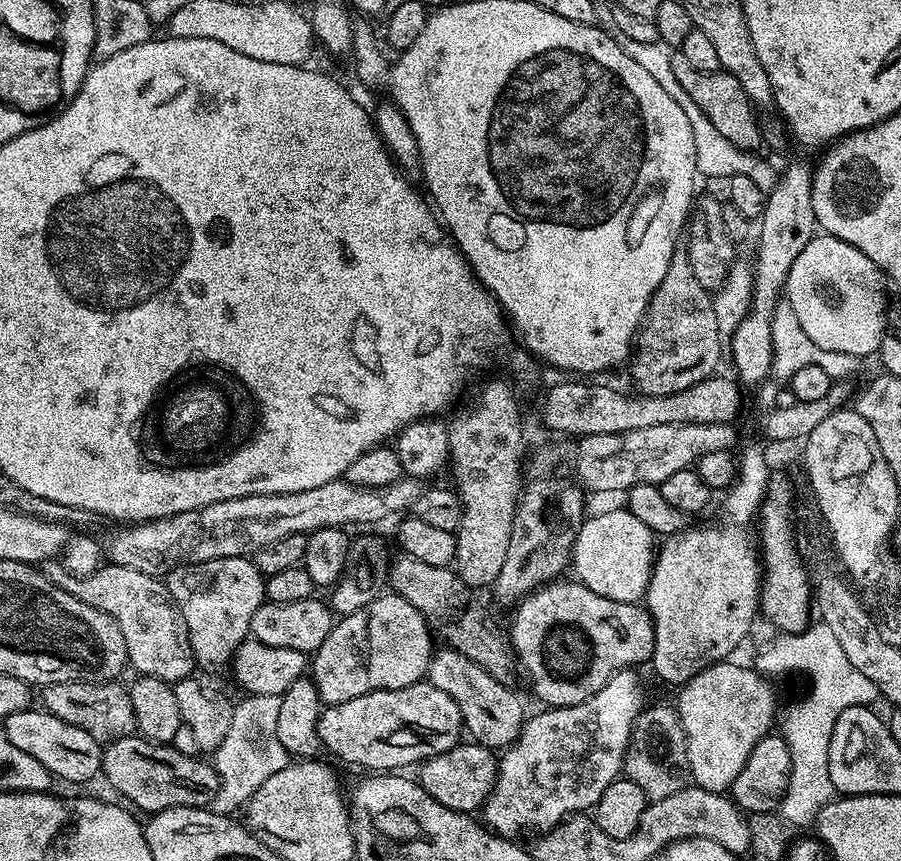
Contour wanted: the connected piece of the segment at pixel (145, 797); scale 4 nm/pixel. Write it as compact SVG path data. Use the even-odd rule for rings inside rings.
M139 734L111 741L103 749L100 767L109 786L118 795L125 796L133 809L141 808L144 814L174 806L208 806L219 790L219 776L207 759L182 754L171 744L153 744Z

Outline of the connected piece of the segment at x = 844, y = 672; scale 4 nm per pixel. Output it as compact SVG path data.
M822 622L809 623L808 627L803 628L800 632L776 634L776 637L757 654L754 667L757 672L769 678L780 676L783 672L804 672L805 678L808 679L808 693L801 700L794 701L785 712L783 709L782 719L778 724L786 746L790 746L792 762L790 782L786 786L786 794L780 799L778 815L780 819L787 820L792 826L797 826L796 824L815 825L820 811L834 799L830 766L828 765L830 762L830 734L834 734L834 722L842 714L842 710L846 710L850 706L855 704L871 705L873 703L871 700L877 699L878 696L876 687L874 682L870 682L870 678L864 677L859 670L854 670L854 666L850 666L850 661L846 658L846 653L842 651L842 645L831 632L830 626L826 626Z

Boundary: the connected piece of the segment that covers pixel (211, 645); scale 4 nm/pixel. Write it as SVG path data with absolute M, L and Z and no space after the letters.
M235 556L234 558L218 558L208 560L205 564L185 564L177 566L167 573L166 583L168 593L175 600L182 618L188 627L188 637L192 647L192 656L197 665L204 668L220 668L229 663L235 657L240 643L249 639L252 630L254 610L265 603L264 575L258 570L255 559L247 556Z

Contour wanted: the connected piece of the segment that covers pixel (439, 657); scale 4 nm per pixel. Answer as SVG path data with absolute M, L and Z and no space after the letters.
M440 646L432 653L432 661L428 667L427 683L433 684L438 690L450 694L458 706L460 716L473 741L484 748L503 750L520 737L524 729L526 711L524 704L511 691L509 685L498 682L482 666L478 666L470 658L466 658L458 650Z

